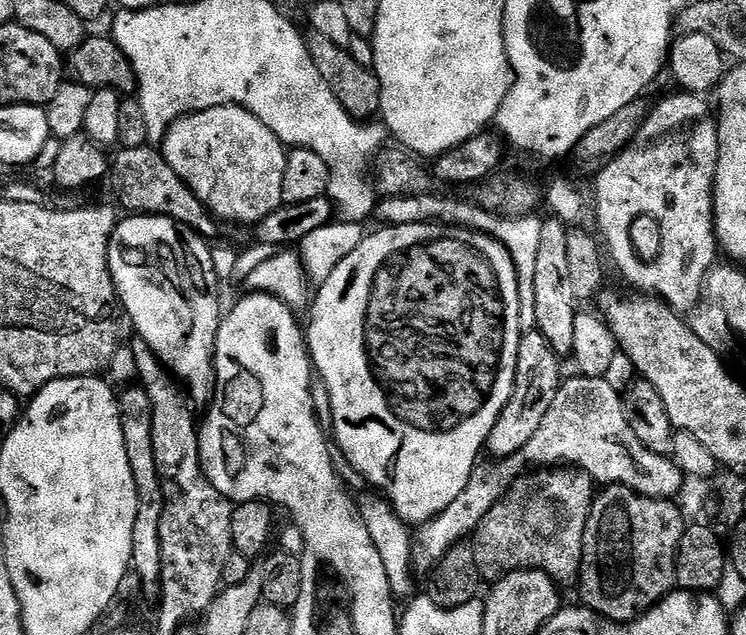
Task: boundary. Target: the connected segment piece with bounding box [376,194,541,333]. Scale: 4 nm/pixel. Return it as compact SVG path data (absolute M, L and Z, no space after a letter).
M390 196L381 199L376 208L376 216L384 226L406 226L407 224L454 224L470 228L473 232L485 232L494 236L508 248L508 253L516 260L516 273L520 279L520 331L526 333L536 327L534 318L534 261L538 258L538 234L541 221L532 214L520 214L515 218L501 218L484 206L475 206L468 200L456 196Z

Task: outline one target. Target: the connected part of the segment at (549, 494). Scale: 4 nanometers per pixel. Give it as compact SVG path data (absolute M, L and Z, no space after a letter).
M549 466L543 470L533 471L531 474L525 474L519 480L512 483L511 490L497 501L496 505L486 514L486 518L482 518L482 522L476 527L474 535L471 537L470 543L474 550L474 562L478 562L478 570L481 577L485 581L495 582L501 576L517 572L523 568L533 568L534 570L542 570L550 579L556 581L557 585L565 586L577 579L580 575L580 563L582 562L582 542L586 534L586 522L590 518L590 510L592 509L592 501L594 499L594 481L590 478L588 472L581 472L575 466Z

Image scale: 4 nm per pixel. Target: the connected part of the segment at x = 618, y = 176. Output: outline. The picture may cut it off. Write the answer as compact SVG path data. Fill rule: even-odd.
M696 94L679 95L666 97L657 108L655 105L644 120L644 125L636 131L632 143L595 173L594 220L598 228L600 224L599 235L602 240L604 235L603 243L606 245L607 255L630 283L637 284L640 287L637 289L645 293L655 294L677 310L688 310L701 299L706 277L717 263L718 245L716 218L712 215L712 183L718 162L718 134L716 120L704 120L708 116L708 104L704 101L707 99ZM640 215L653 216L660 227L660 253L649 264L640 261L640 256L632 245L632 223Z

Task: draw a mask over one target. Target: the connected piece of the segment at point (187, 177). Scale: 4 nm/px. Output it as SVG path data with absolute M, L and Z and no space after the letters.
M236 104L214 106L210 110L191 112L188 116L180 116L168 127L168 133L164 135L162 141L162 151L166 162L170 162L174 174L178 174L178 178L182 178L182 182L186 182L186 186L190 186L190 190L194 190L196 197L221 222L229 220L232 224L249 224L249 226L255 226L259 224L262 218L266 218L266 214L272 214L274 210L278 210L281 204L284 203L284 199L282 198L282 178L286 178L286 158L288 157L286 146L272 133L270 126L262 126L262 122L258 122L258 118L254 114L250 114L250 110L240 108Z

